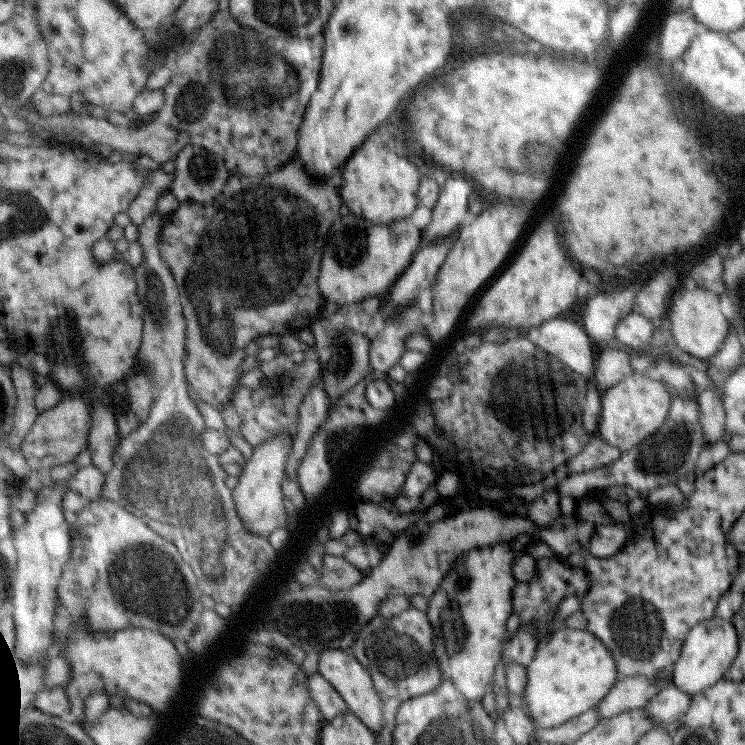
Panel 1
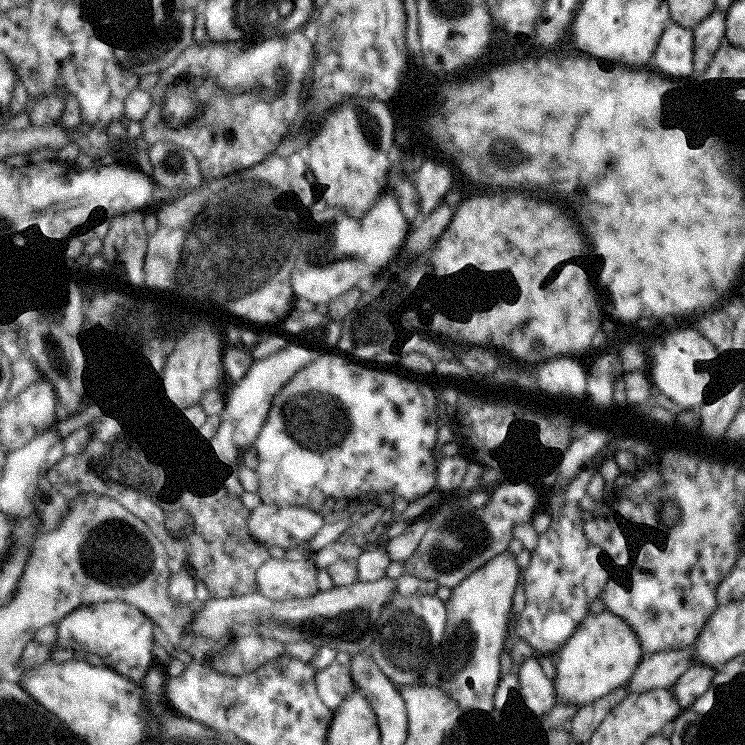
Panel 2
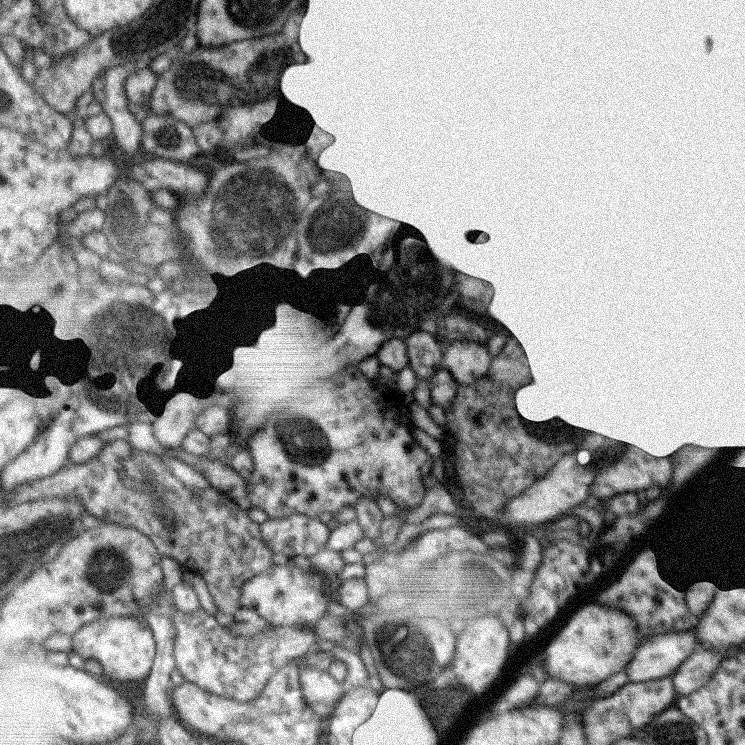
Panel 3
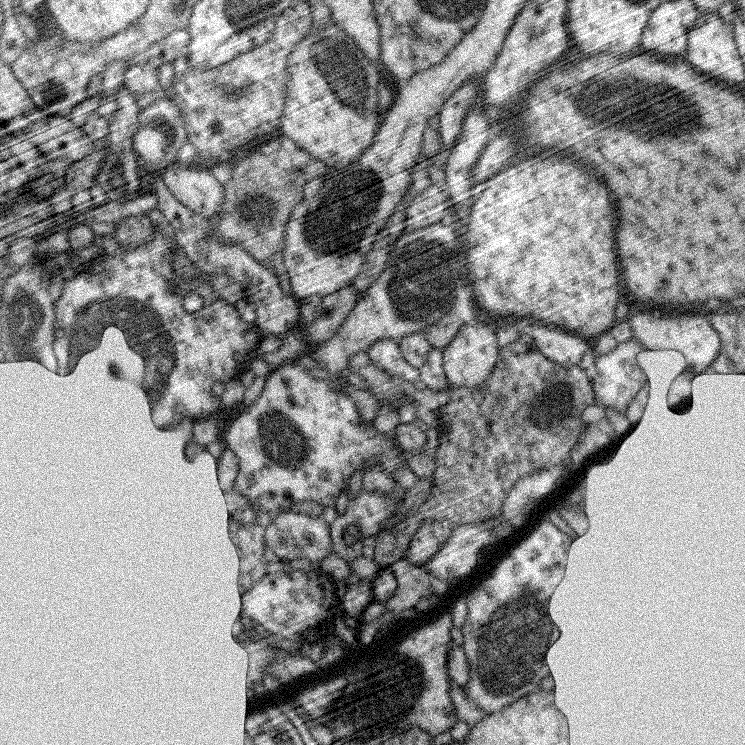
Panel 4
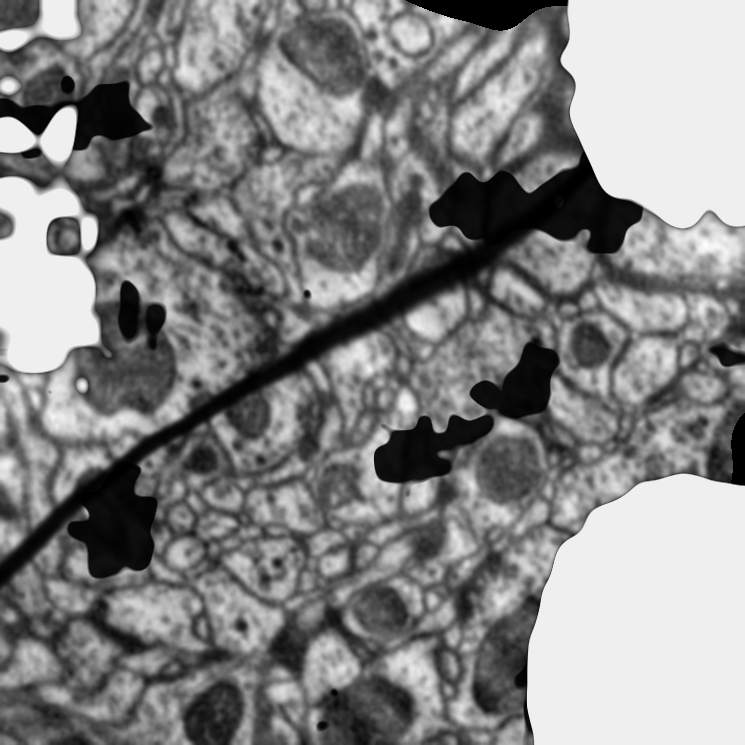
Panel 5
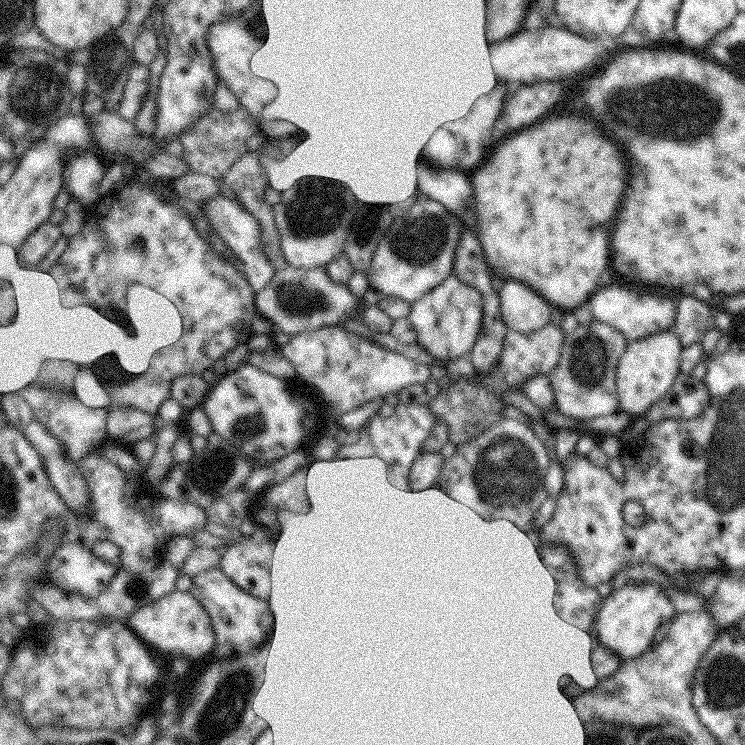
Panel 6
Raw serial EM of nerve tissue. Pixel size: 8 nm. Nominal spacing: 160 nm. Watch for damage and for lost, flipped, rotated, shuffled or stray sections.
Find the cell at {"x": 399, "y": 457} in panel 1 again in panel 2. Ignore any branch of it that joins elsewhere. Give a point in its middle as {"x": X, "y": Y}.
{"x": 354, "y": 425}

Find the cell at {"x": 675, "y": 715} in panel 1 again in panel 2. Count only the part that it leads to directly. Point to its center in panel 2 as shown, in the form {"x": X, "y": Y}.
{"x": 696, "y": 680}

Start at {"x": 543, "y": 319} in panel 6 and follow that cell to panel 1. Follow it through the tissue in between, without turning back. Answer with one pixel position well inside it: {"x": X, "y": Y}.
{"x": 569, "y": 341}

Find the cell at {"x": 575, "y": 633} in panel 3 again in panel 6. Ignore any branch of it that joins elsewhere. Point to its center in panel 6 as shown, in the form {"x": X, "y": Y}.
{"x": 630, "y": 617}

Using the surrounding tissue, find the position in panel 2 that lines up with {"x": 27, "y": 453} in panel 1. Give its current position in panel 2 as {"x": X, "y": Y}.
{"x": 19, "y": 431}

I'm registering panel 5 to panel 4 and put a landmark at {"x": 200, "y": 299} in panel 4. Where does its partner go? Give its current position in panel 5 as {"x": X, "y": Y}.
{"x": 208, "y": 310}

